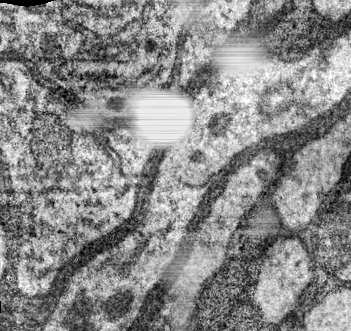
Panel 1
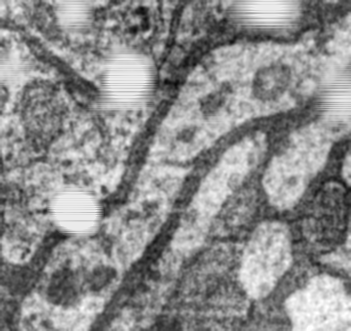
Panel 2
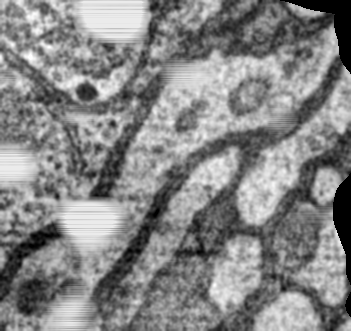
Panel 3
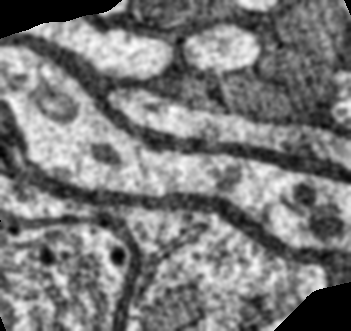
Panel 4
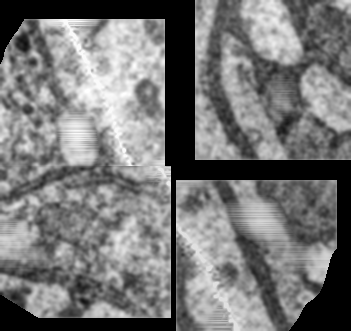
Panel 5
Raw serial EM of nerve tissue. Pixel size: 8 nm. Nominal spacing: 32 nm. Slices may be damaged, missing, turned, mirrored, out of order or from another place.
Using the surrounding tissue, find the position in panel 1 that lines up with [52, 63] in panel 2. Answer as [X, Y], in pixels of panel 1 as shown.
[59, 91]

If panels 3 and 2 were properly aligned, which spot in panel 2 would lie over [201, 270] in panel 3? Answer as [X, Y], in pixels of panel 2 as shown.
[231, 254]

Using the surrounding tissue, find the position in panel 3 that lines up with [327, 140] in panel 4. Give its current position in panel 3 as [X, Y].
[111, 329]

